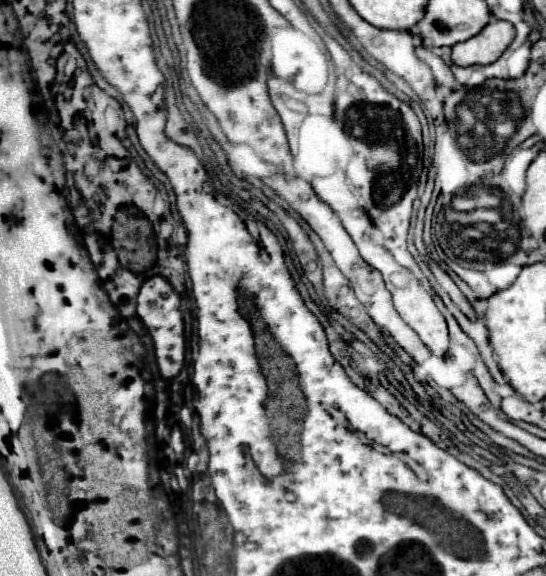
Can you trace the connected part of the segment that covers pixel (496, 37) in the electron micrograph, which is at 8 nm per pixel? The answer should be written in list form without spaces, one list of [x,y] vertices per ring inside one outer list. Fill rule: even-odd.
[[[491,20],[477,36],[455,44],[451,58],[457,66],[491,64],[505,52],[505,48],[513,42],[513,38],[515,28],[511,22]]]

